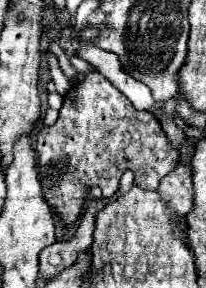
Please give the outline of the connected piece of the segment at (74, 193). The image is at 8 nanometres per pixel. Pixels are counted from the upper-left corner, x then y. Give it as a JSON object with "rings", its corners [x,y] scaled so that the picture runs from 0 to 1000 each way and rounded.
{"rings":[[[461,233],[413,260],[413,274],[383,295],[354,295],[306,330],[306,372],[286,378],[286,413],[267,434],[189,455],[170,524],[180,524],[180,573],[199,601],[218,691],[325,781],[383,760],[422,663],[442,649],[481,649],[500,684],[519,691],[568,670],[597,594],[646,587],[665,635],[694,635],[694,649],[714,656],[762,656],[772,628],[801,608],[820,608],[869,559],[869,531],[830,510],[767,413],[743,396],[738,413],[689,413],[626,344],[568,302],[549,302],[529,274],[500,267]]]}

